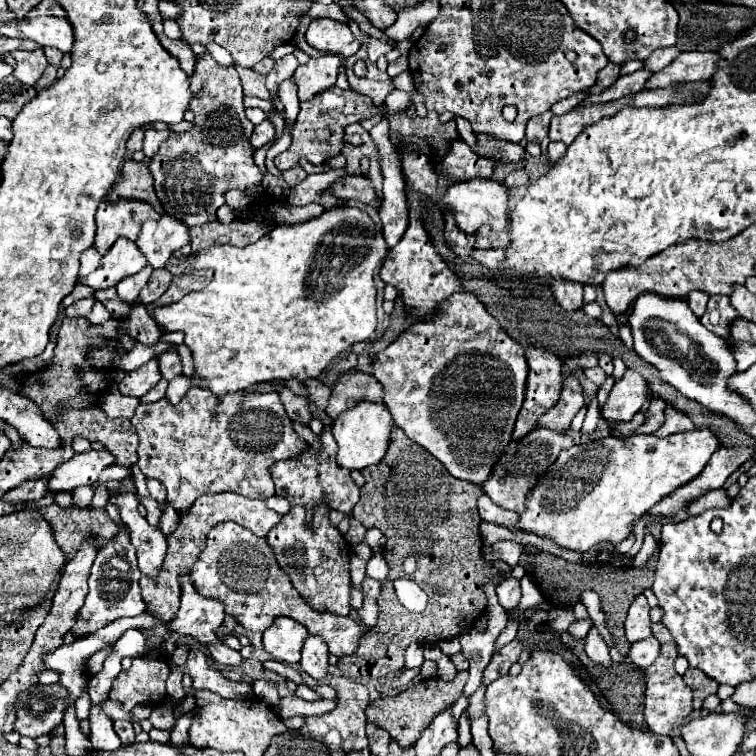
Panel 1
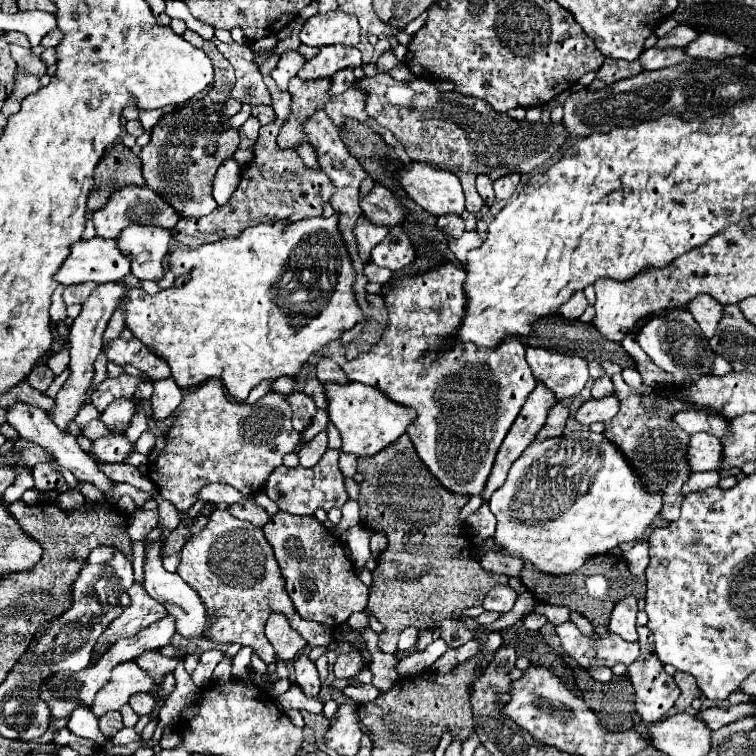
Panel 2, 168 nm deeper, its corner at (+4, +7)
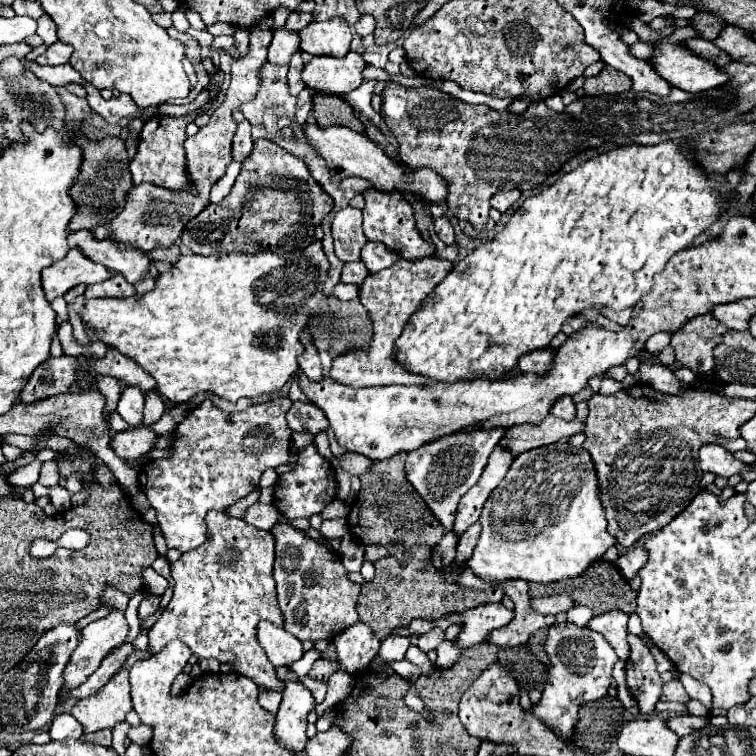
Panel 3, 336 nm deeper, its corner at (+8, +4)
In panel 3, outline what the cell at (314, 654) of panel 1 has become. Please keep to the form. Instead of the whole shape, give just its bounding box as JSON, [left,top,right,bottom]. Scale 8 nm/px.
[276,682,314,750]

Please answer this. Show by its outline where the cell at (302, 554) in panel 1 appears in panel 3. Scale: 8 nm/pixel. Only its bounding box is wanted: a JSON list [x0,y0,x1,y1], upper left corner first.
[272,524,360,640]

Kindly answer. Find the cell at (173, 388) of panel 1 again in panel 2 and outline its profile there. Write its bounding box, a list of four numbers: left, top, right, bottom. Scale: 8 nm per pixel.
[150,377,182,421]

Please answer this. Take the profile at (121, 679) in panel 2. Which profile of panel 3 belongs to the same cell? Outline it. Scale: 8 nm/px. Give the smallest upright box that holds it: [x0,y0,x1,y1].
[72,668,132,732]

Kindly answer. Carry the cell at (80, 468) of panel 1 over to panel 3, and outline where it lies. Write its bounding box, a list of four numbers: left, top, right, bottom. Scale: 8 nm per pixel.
[110,426,156,460]

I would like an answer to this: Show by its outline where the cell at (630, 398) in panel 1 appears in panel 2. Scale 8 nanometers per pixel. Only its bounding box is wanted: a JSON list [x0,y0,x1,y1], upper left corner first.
[574,395,618,427]

